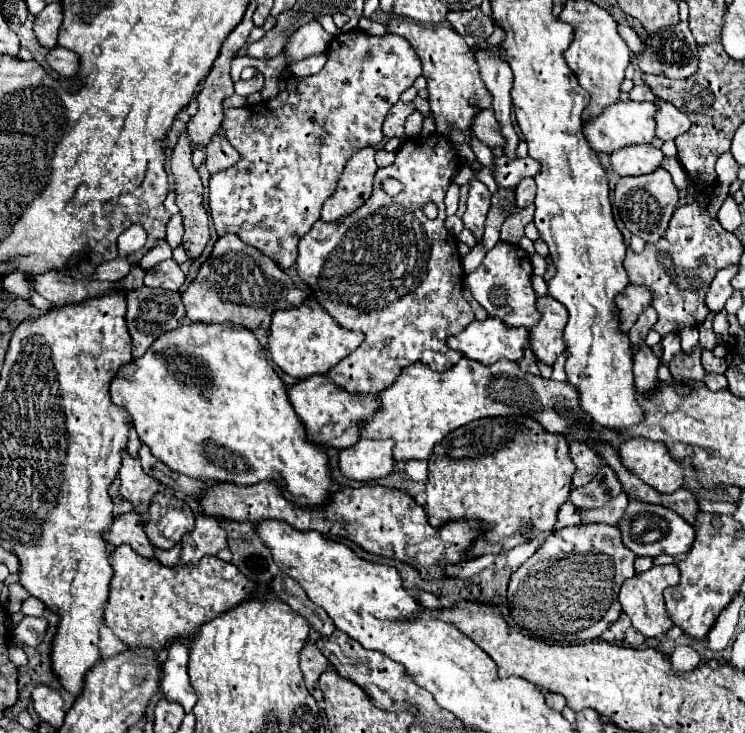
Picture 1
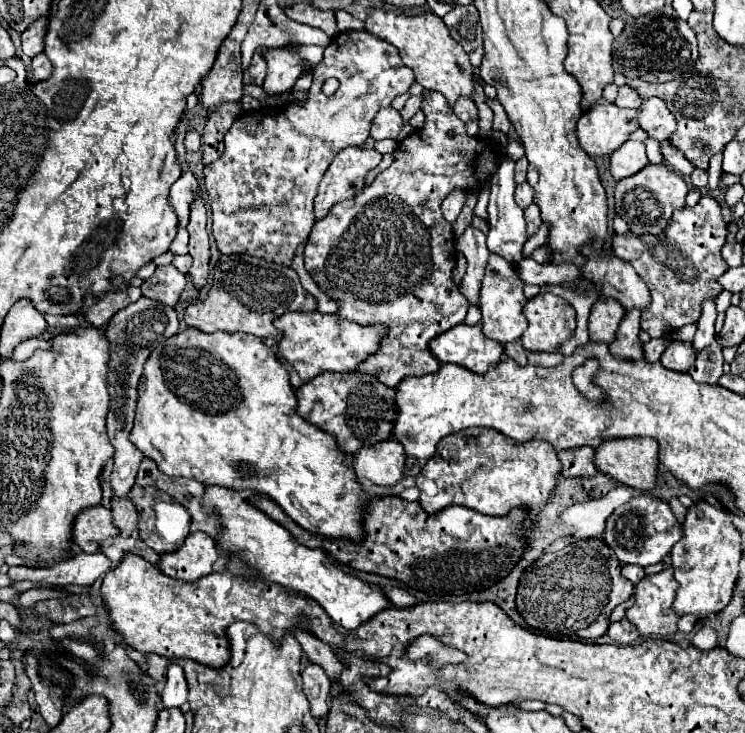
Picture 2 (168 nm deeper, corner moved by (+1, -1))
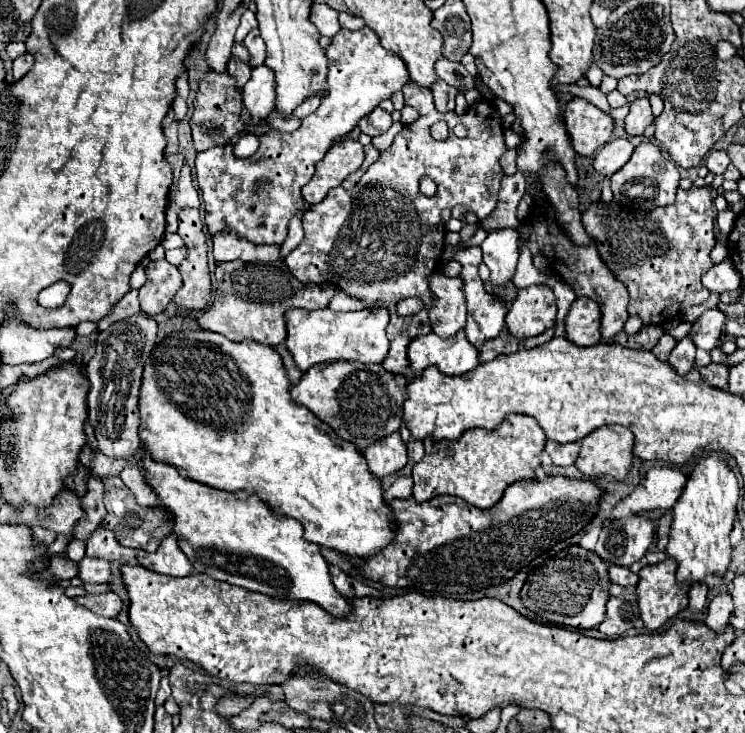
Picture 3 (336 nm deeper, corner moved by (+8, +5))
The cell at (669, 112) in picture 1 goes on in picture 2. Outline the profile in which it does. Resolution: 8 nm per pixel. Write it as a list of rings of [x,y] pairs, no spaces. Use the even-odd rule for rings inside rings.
[[[659,98],[643,100],[641,108],[637,110],[637,122],[639,128],[643,128],[651,138],[659,142],[667,140],[677,126],[675,116],[667,110],[665,102],[661,102]]]

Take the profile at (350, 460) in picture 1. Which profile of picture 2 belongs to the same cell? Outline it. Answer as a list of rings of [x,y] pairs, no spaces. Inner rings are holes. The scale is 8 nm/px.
[[[385,440],[375,446],[361,448],[355,454],[353,470],[357,478],[367,478],[379,486],[393,486],[403,478],[405,450],[399,440]]]

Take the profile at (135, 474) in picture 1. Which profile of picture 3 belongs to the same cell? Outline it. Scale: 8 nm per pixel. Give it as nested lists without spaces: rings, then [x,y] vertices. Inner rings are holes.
[[[98,526],[88,542],[86,542],[86,554],[102,560],[118,560],[122,564],[136,564],[136,550],[122,546],[116,538],[116,534],[104,526]]]

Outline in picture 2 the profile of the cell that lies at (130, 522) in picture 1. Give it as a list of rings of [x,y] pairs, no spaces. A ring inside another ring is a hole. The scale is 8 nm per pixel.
[[[93,506],[91,510],[83,510],[79,518],[75,518],[73,526],[73,544],[77,544],[83,552],[93,554],[99,550],[101,540],[113,538],[119,530],[113,526],[111,510],[103,506]]]

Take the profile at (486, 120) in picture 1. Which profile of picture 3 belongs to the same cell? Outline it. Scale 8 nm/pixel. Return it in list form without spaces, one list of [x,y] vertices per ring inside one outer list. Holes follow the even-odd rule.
[[[438,80],[436,84],[430,86],[432,92],[434,92],[434,104],[436,104],[436,110],[438,112],[452,112],[454,110],[454,100],[456,100],[456,94],[458,90],[450,84],[446,84],[444,80]]]

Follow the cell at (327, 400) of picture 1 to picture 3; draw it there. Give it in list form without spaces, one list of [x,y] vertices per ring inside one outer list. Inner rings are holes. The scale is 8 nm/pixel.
[[[318,364],[304,372],[300,382],[292,386],[292,400],[306,406],[322,422],[326,422],[342,440],[356,444],[358,450],[396,432],[400,428],[400,408],[404,402],[406,376],[386,372],[382,364]]]

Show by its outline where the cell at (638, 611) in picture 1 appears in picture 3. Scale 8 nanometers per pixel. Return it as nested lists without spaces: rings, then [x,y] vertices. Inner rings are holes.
[[[672,558],[644,566],[638,576],[636,596],[640,618],[650,632],[656,632],[688,606],[688,590],[676,584],[676,562]]]

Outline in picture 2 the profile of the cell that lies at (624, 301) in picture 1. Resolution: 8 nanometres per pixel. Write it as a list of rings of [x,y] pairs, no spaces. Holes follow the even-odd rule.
[[[599,296],[599,300],[591,306],[591,314],[589,314],[589,324],[587,324],[589,340],[611,344],[623,316],[625,310],[623,306],[619,306],[619,302],[615,302],[613,298]]]

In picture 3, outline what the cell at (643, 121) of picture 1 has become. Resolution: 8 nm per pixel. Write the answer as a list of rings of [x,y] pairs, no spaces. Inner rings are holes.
[[[574,98],[566,104],[564,120],[574,150],[582,156],[592,156],[614,136],[614,118],[584,98]]]

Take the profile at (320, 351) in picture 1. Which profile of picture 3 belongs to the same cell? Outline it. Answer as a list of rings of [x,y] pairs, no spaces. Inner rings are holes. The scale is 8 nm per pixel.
[[[290,308],[286,310],[284,318],[288,330],[284,344],[302,372],[306,372],[316,364],[336,360],[358,360],[362,364],[382,362],[388,354],[388,338],[386,338],[388,312],[384,312],[384,308],[372,308],[360,312],[332,312],[328,308],[324,310]]]

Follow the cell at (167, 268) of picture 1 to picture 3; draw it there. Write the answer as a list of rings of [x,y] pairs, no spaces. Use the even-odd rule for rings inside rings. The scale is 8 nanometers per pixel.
[[[150,260],[146,266],[146,282],[140,288],[140,308],[150,316],[164,312],[180,286],[182,278],[176,266],[166,260]]]

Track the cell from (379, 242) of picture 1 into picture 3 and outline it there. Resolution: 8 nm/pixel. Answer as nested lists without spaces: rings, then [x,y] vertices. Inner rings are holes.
[[[408,82],[404,88],[404,98],[408,106],[414,106],[418,110],[418,120],[404,126],[400,134],[394,138],[392,146],[380,154],[380,158],[366,170],[366,174],[360,178],[360,182],[352,190],[344,190],[342,186],[332,188],[326,198],[310,206],[304,212],[302,224],[304,224],[304,240],[300,246],[286,256],[286,266],[292,270],[292,274],[304,282],[304,284],[334,284],[348,296],[360,300],[364,308],[386,308],[390,312],[390,352],[382,366],[388,372],[394,374],[404,374],[406,368],[410,368],[408,360],[408,344],[412,338],[420,334],[430,334],[430,310],[434,306],[434,294],[430,290],[430,276],[442,266],[440,258],[444,254],[444,222],[440,218],[440,212],[444,208],[454,208],[454,206],[464,206],[470,212],[476,212],[480,220],[488,218],[492,210],[496,208],[498,202],[498,192],[500,192],[500,180],[504,178],[504,172],[500,168],[500,156],[506,152],[504,144],[504,130],[488,130],[488,128],[502,128],[500,126],[500,114],[496,108],[488,102],[480,102],[468,108],[464,116],[456,116],[454,112],[450,114],[440,114],[434,104],[432,104],[432,90],[418,86],[414,82]],[[438,120],[446,120],[450,128],[450,138],[444,142],[438,142],[430,136],[430,126]],[[464,124],[468,128],[466,138],[456,138],[454,136],[454,126]],[[430,176],[438,192],[428,198],[420,192],[420,178]],[[418,296],[424,302],[424,310],[418,314],[400,318],[396,314],[396,304],[402,298]]]

